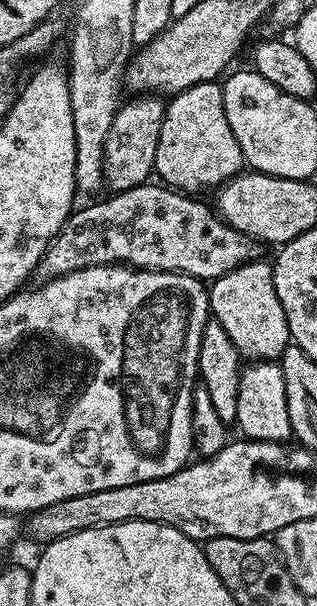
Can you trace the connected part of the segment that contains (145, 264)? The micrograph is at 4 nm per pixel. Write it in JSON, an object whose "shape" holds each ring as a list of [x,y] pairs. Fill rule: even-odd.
{"shape":[[[148,181],[139,187],[108,196],[108,199],[103,199],[100,203],[72,210],[67,223],[59,231],[59,236],[47,246],[47,252],[37,268],[40,276],[68,275],[86,267],[96,267],[99,263],[113,263],[145,271],[178,271],[180,275],[192,275],[194,279],[214,281],[241,265],[256,262],[262,256],[259,254],[265,250],[260,240],[224,223],[214,206],[207,204],[206,207],[199,200],[202,198],[192,197],[158,182]]]}

